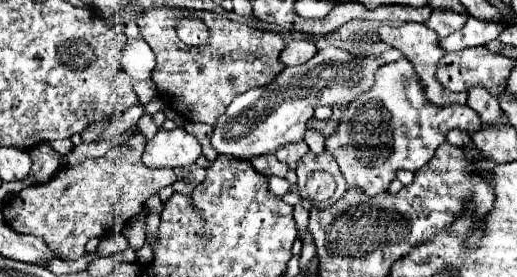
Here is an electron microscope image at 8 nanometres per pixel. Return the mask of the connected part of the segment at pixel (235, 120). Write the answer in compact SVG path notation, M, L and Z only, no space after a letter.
M321 49L311 61L287 67L271 85L251 89L237 97L221 115L213 129L211 145L219 155L237 159L253 159L267 153L277 153L279 147L303 141L305 125L313 117L317 105L349 105L363 91L369 91L377 69L383 65L379 55L357 57L345 49Z

